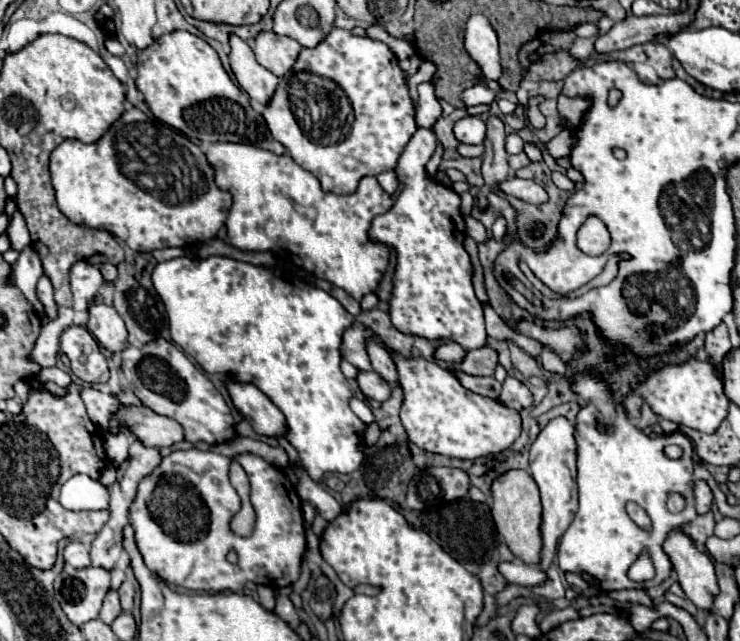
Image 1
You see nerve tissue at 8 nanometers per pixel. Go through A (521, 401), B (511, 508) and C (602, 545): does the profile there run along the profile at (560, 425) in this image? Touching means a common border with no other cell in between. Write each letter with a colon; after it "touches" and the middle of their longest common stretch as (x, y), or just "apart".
A: apart
B: touches (541, 514)
C: touches (578, 493)

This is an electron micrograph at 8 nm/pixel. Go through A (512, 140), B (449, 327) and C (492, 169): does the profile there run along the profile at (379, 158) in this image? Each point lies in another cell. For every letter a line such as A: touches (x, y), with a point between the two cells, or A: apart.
A: apart
B: touches (405, 146)
C: apart

